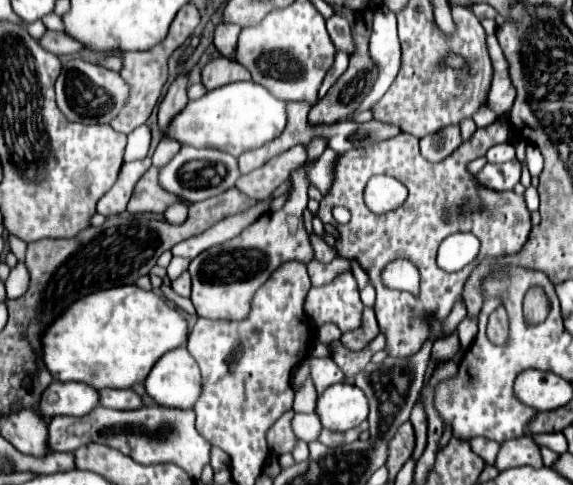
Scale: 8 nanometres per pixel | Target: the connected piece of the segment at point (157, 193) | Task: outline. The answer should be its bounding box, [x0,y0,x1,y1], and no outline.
[128,166,178,214]

